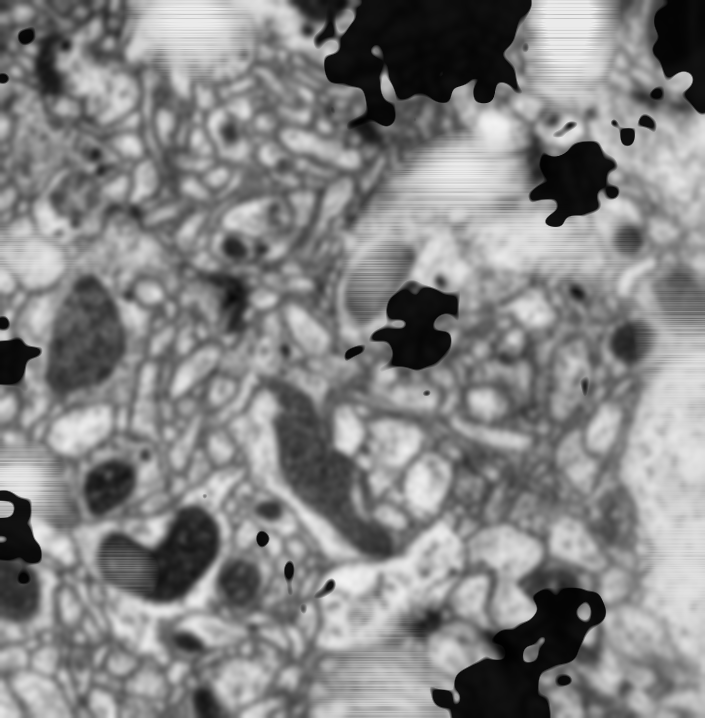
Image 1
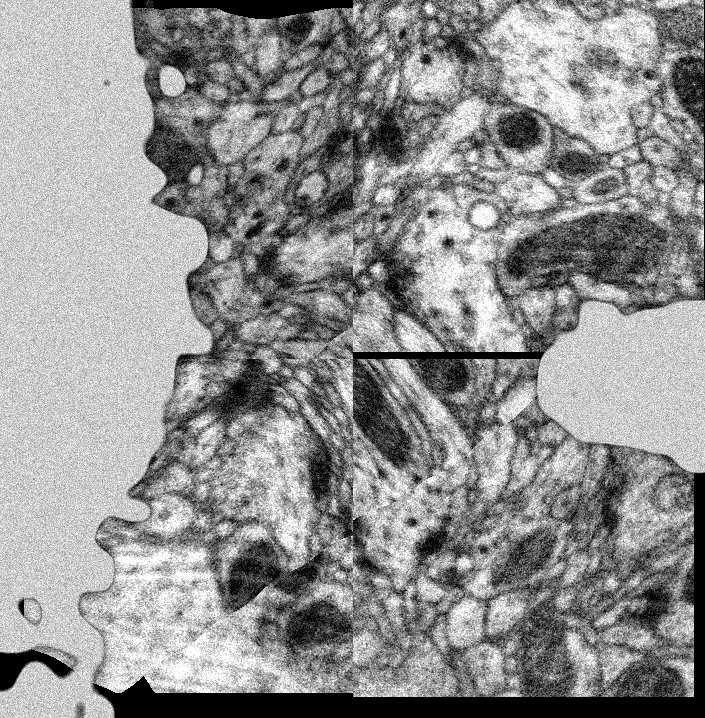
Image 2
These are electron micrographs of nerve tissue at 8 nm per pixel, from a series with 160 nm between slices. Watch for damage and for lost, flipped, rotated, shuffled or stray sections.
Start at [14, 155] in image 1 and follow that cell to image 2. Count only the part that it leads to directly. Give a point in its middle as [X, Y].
[338, 158]

